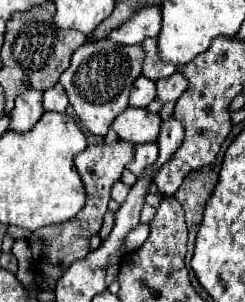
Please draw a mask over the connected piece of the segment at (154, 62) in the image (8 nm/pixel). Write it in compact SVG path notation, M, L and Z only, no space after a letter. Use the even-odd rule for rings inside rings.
M146 38L144 42L144 50L146 50L146 56L144 56L144 76L148 76L150 80L160 80L160 78L168 78L170 74L176 72L176 66L172 64L166 64L158 58L158 50L156 50L156 38Z

